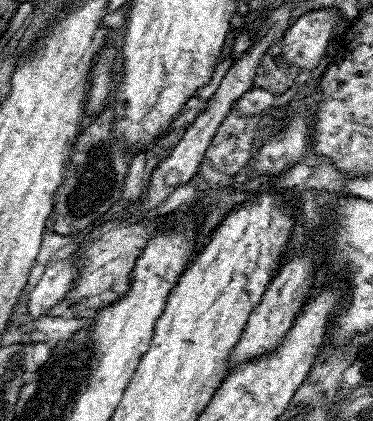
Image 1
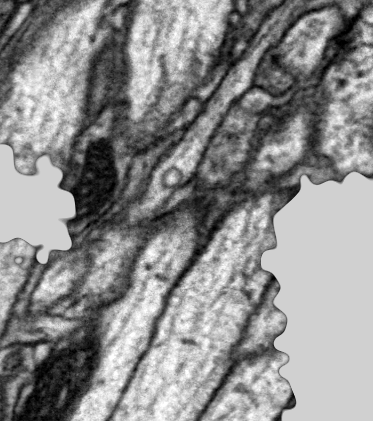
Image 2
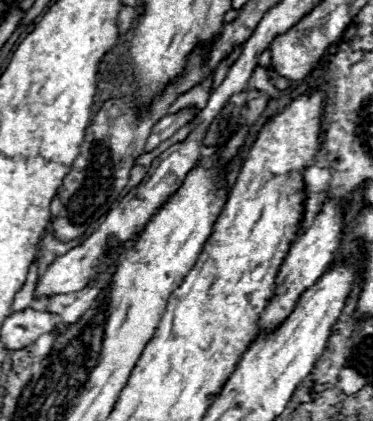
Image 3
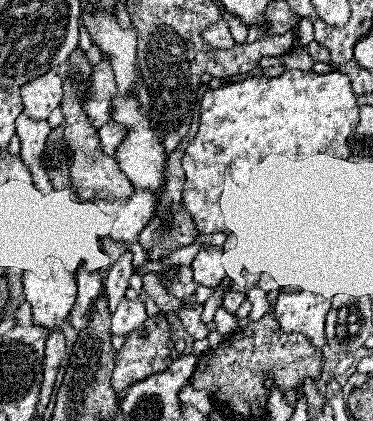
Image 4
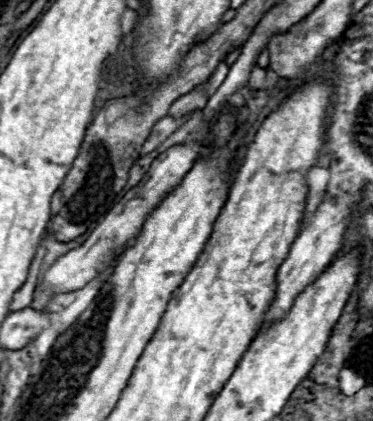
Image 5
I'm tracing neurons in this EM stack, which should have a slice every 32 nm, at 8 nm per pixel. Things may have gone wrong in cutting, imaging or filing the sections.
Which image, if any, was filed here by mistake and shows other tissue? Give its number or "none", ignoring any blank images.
4

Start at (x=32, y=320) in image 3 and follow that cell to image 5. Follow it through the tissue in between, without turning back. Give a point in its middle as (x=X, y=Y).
(x=20, y=327)

